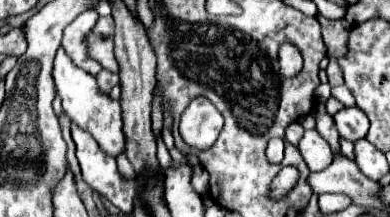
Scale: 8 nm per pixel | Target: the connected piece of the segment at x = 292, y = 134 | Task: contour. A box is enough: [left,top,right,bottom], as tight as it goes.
[285,123,303,145]

